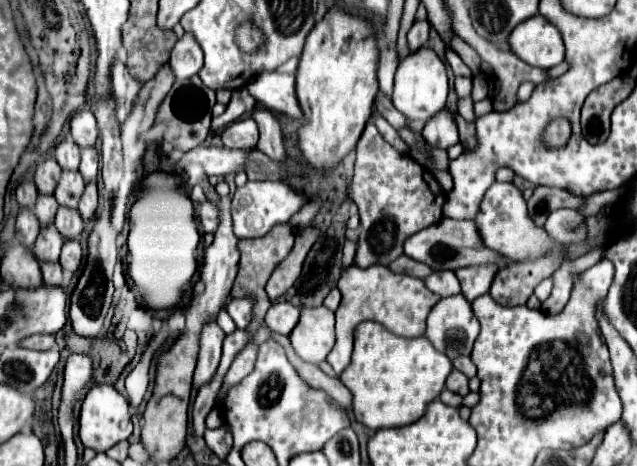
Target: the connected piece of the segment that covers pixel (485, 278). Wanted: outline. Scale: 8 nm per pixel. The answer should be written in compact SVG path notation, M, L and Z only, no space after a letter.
M496 264L488 266L470 266L470 268L460 268L456 270L456 276L462 284L462 294L468 298L468 302L474 302L478 296L488 294L490 284L498 272Z

